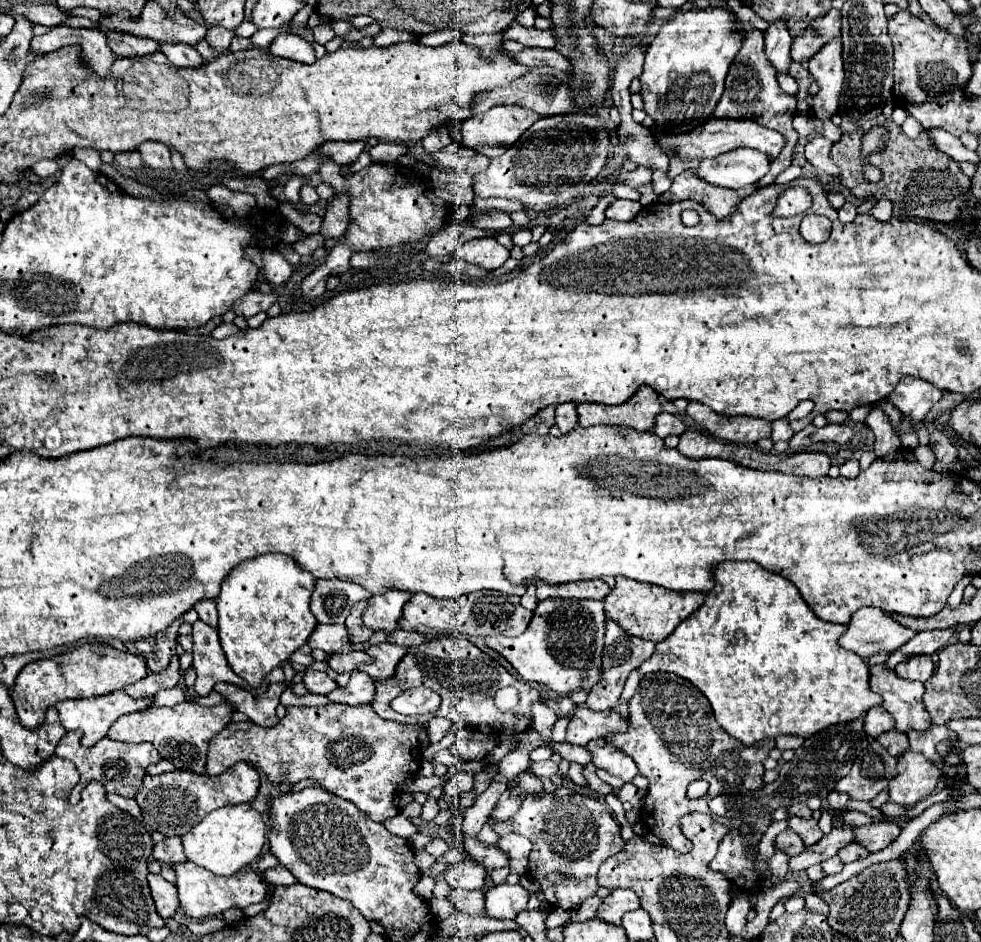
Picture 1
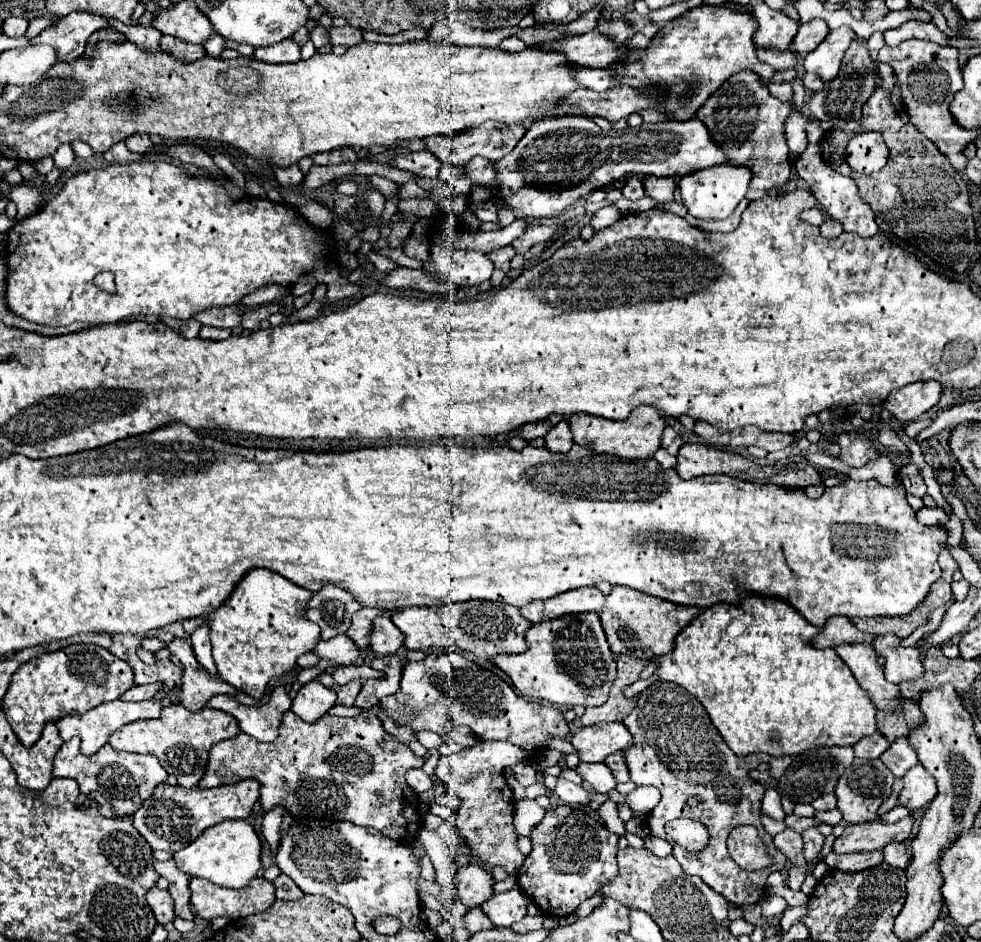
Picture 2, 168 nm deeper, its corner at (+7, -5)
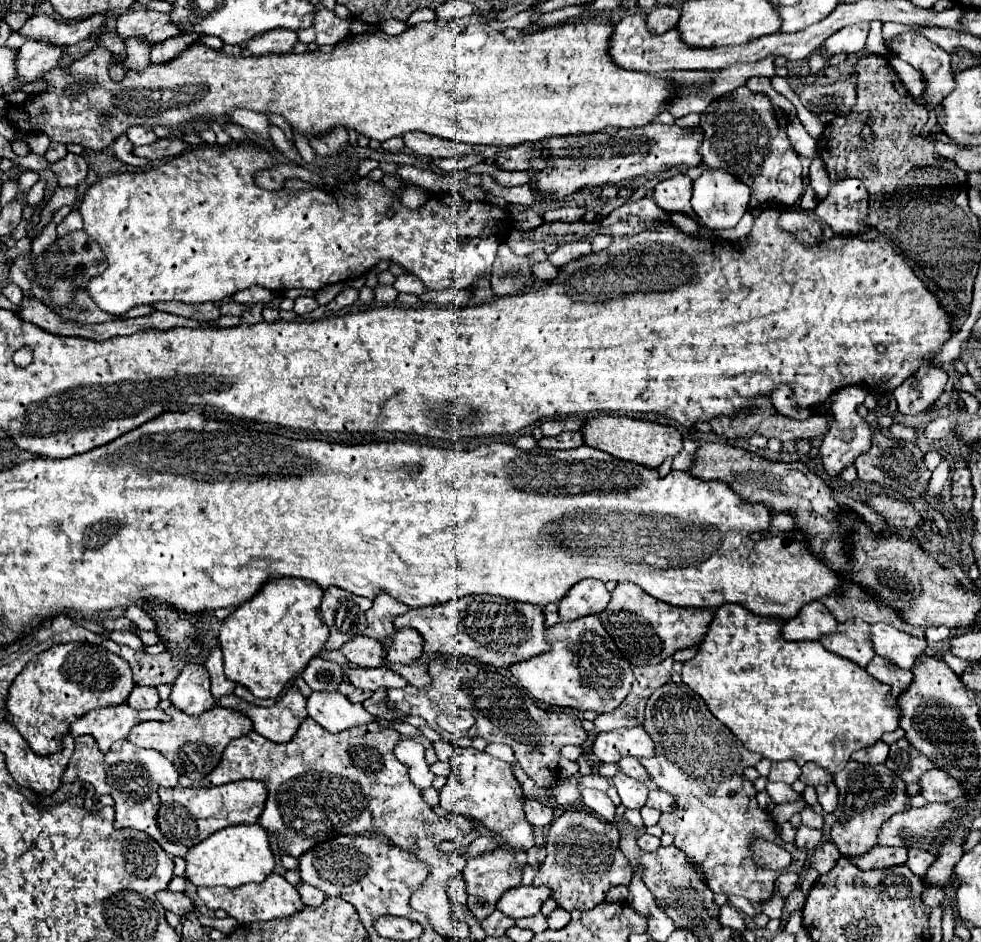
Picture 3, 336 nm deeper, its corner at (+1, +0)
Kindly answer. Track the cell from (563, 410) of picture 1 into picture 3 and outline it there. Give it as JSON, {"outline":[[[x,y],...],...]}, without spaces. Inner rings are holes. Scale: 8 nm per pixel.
{"outline":[[[563,432],[553,438],[543,436],[541,440],[537,440],[537,446],[545,448],[545,450],[571,450],[581,444],[583,444],[583,436],[579,432]]]}

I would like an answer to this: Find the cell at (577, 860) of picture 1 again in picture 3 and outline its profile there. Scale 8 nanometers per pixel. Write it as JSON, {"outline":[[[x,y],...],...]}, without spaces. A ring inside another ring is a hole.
{"outline":[[[567,810],[559,818],[555,818],[549,828],[549,840],[545,850],[547,858],[539,866],[533,884],[549,886],[559,908],[567,912],[589,910],[605,900],[609,888],[619,884],[627,886],[631,882],[633,870],[629,866],[629,860],[619,850],[617,828],[587,812]]]}

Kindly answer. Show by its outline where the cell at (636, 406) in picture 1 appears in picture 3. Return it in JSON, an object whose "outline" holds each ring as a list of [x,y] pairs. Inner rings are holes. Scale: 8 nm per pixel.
{"outline":[[[597,414],[589,418],[589,422],[581,430],[585,444],[597,450],[603,450],[619,460],[635,462],[647,468],[659,468],[665,458],[675,458],[679,450],[683,448],[683,438],[673,426],[663,426],[657,422],[645,422],[645,420],[635,420],[619,414]]]}

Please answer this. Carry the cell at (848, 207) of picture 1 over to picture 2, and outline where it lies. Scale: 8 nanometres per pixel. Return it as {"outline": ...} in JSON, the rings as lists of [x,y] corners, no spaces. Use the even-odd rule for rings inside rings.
{"outline":[[[827,219],[821,225],[821,233],[823,233],[823,237],[837,237],[843,233],[843,227],[841,227],[841,223],[837,223],[837,219]]]}

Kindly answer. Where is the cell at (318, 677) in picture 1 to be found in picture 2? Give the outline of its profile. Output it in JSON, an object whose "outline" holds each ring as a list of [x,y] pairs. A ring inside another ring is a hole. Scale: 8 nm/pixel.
{"outline":[[[309,681],[299,689],[297,697],[293,699],[291,711],[299,715],[303,721],[313,723],[319,717],[323,717],[331,705],[335,705],[335,699],[337,695],[333,689],[325,687],[319,681]]]}

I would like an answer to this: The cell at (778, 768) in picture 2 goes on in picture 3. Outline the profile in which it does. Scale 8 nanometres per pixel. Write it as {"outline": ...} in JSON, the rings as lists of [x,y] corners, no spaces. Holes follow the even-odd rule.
{"outline":[[[781,760],[781,762],[773,762],[771,772],[769,772],[769,780],[771,782],[785,782],[785,784],[793,784],[795,780],[799,780],[801,776],[801,768],[793,762],[793,760]]]}

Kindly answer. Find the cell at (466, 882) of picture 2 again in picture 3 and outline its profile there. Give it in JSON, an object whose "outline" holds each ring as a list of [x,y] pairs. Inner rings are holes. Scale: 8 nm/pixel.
{"outline":[[[497,848],[493,852],[485,852],[481,856],[467,860],[467,866],[461,870],[461,876],[467,888],[469,910],[477,918],[477,922],[487,918],[487,914],[495,912],[495,904],[503,896],[503,892],[521,884],[521,874],[523,874],[523,864],[517,864],[513,852],[507,848]]]}

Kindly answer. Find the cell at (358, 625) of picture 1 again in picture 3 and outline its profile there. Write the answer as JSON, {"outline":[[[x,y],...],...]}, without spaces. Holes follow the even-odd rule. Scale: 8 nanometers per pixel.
{"outline":[[[379,594],[375,600],[373,600],[373,608],[367,612],[367,630],[365,630],[365,636],[371,636],[375,640],[385,640],[389,638],[395,628],[393,628],[393,620],[399,616],[399,614],[405,614],[409,610],[407,604],[387,596],[387,594]]]}

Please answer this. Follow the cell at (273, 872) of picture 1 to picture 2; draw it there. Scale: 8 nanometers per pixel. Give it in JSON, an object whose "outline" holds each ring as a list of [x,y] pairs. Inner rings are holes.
{"outline":[[[281,873],[275,881],[275,895],[277,899],[299,899],[303,897],[303,893],[299,891],[299,887],[293,883],[293,879],[289,879],[285,873]]]}

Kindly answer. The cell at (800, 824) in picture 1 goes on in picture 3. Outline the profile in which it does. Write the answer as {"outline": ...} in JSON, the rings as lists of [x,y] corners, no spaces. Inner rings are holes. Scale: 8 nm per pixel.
{"outline":[[[823,842],[823,844],[817,846],[817,848],[813,850],[813,854],[809,856],[809,866],[815,868],[819,874],[827,874],[827,872],[833,870],[835,862],[839,860],[839,856],[841,856],[841,854],[839,854],[839,850],[837,850],[835,844]]]}

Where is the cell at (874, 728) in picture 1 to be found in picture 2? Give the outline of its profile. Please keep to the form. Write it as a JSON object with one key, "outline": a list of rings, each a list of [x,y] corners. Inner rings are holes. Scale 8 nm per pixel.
{"outline":[[[877,731],[873,737],[865,737],[859,739],[853,749],[855,749],[855,757],[863,757],[863,759],[875,759],[879,757],[891,743]]]}

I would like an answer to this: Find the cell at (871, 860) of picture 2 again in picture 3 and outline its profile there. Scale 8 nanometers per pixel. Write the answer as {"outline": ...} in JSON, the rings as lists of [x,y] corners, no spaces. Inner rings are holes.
{"outline":[[[875,846],[871,852],[851,858],[851,862],[861,870],[875,870],[875,868],[889,868],[907,862],[907,848],[885,848]]]}

